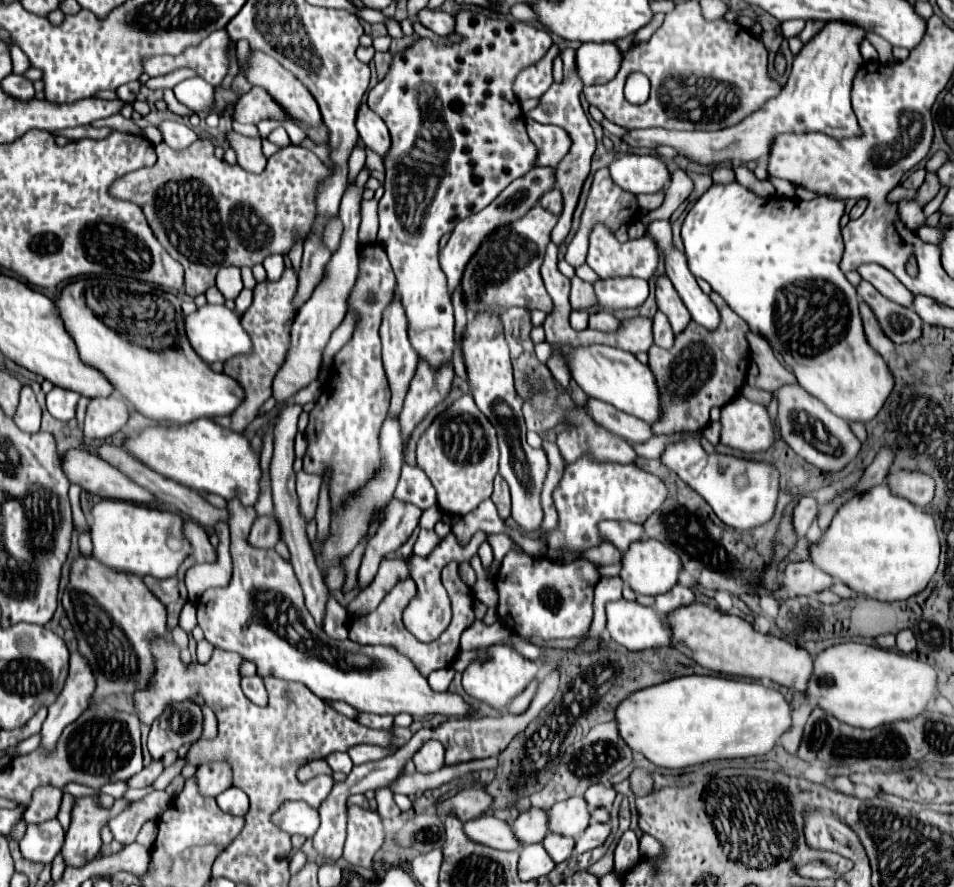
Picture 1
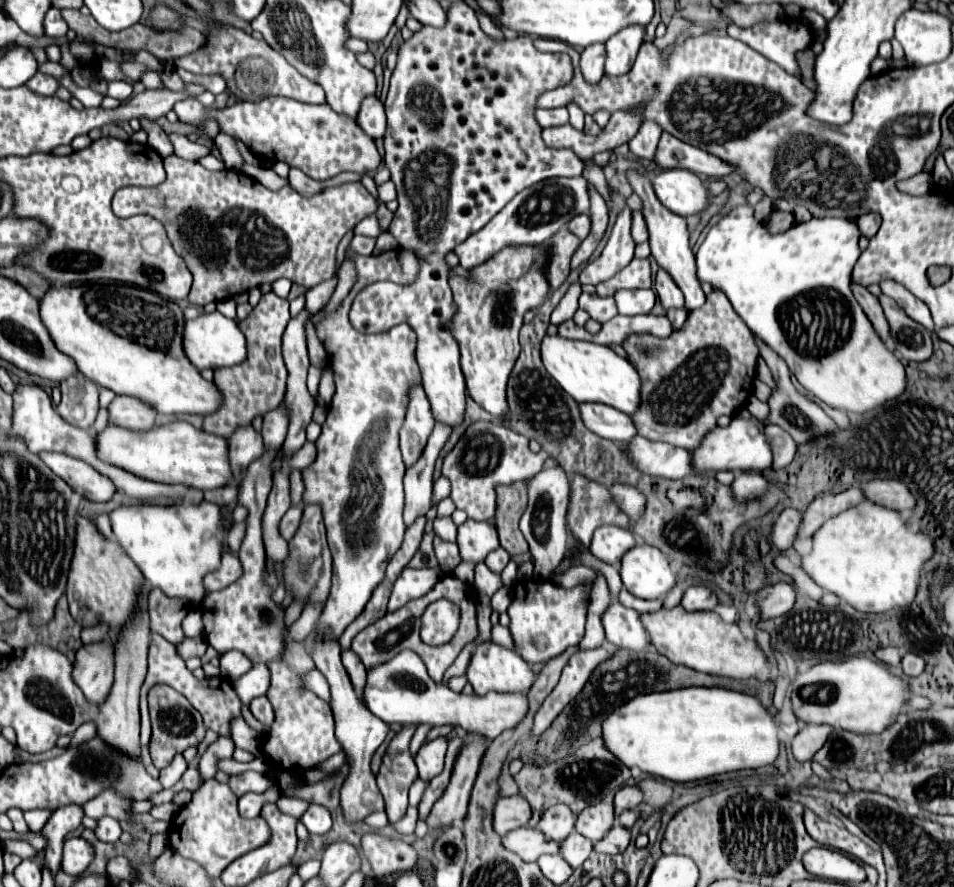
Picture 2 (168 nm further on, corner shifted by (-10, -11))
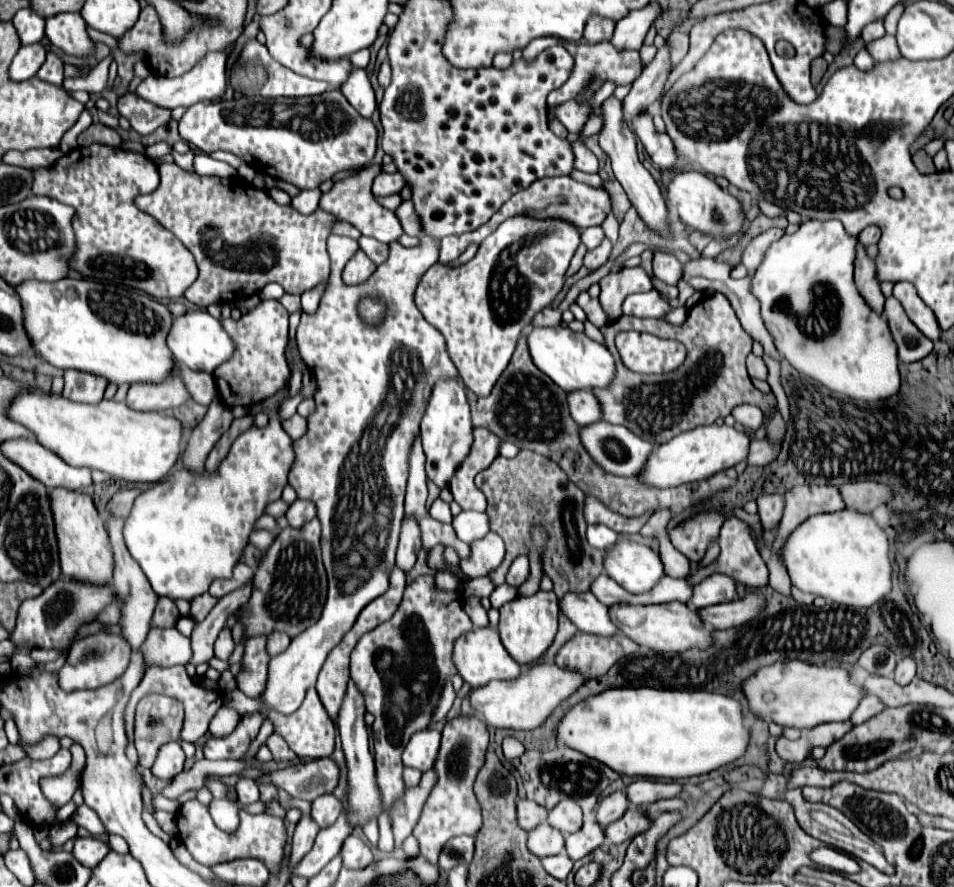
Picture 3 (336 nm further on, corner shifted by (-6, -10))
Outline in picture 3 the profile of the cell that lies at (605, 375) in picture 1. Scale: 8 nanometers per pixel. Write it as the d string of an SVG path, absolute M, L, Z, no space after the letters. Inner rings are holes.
M534 327L528 333L532 361L566 393L582 389L606 389L616 377L614 357L606 347L588 339L584 333L574 333L568 327Z

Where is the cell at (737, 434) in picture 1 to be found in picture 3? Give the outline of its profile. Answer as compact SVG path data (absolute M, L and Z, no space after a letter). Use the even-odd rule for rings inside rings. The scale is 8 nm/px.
M704 425L696 427L688 433L680 433L676 439L658 445L656 455L648 461L644 475L640 481L654 485L654 487L678 487L682 483L694 483L716 475L728 467L734 467L742 461L748 461L750 451L750 437L742 431L736 431L728 425Z

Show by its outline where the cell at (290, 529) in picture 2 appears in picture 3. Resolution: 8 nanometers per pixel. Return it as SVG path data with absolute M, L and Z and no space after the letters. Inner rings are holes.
M296 499L288 511L286 511L286 519L288 519L288 525L298 529L306 523L306 519L314 519L316 517L316 507L312 501L304 501L304 499Z

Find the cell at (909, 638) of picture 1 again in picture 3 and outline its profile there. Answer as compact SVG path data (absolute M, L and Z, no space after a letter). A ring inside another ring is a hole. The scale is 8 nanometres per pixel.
M902 657L896 665L896 671L894 671L894 681L900 683L900 685L906 685L914 679L916 675L916 661L912 657Z

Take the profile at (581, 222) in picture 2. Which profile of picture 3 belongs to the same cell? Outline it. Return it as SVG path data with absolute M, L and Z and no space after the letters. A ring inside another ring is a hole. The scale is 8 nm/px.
M586 227L580 231L580 239L582 243L592 249L592 247L598 247L600 245L600 239L602 239L602 227Z

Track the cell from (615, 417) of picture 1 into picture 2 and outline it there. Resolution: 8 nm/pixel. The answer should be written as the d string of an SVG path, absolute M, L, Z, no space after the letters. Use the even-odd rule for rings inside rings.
M580 404L580 418L588 430L612 442L628 442L636 436L630 416L606 404Z

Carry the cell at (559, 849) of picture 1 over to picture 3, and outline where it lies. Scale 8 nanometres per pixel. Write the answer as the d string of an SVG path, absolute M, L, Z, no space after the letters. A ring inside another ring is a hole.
M588 817L576 833L566 835L566 853L572 861L578 861L584 855L592 853L596 847L600 847L604 841L604 829L600 829L594 817Z

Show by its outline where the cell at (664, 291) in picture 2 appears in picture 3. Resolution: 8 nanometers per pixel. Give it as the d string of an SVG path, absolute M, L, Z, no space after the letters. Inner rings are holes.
M654 253L654 277L664 281L666 285L678 285L682 279L682 265L676 261L676 257L666 253Z

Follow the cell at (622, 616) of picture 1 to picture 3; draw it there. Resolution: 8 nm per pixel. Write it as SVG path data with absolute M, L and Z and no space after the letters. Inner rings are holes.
M594 593L568 595L568 599L562 599L562 611L582 633L600 637L612 637L618 633L618 627L610 619L608 607L600 603Z

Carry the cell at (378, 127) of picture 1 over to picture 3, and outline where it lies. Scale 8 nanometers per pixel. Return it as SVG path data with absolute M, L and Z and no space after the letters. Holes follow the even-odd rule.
M352 69L348 83L344 83L340 91L364 119L372 117L372 113L376 111L376 99L374 99L374 91L364 69Z

